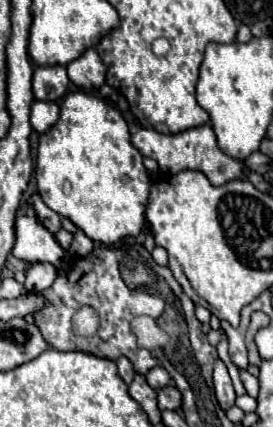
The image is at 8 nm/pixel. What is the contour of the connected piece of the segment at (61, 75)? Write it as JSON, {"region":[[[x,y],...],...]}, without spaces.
{"region":[[[63,65],[37,67],[33,71],[33,95],[39,101],[59,101],[67,93],[69,77]]]}

